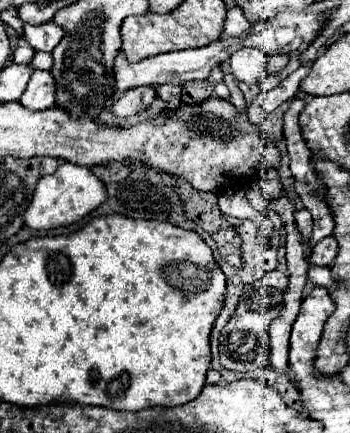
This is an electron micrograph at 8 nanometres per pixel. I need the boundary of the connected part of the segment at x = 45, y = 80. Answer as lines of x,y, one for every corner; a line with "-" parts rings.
38,70
32,74
28,88
24,90
24,96
20,98
20,104
24,104
30,110
46,110
56,104
56,84
50,72

